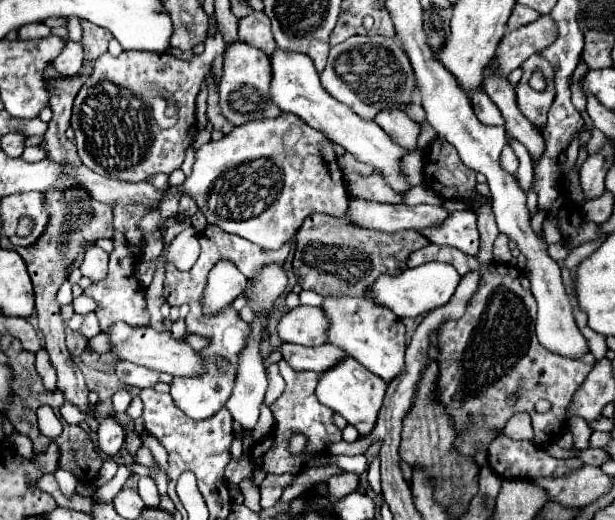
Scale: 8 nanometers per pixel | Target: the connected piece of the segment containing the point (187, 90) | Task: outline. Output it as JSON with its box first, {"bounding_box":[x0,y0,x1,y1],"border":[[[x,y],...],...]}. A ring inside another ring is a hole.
{"bounding_box":[72,28,224,182],"border":[[[216,28],[216,32],[206,38],[206,50],[190,62],[158,52],[126,50],[120,56],[110,56],[108,52],[102,54],[74,100],[72,128],[76,132],[74,142],[82,164],[98,174],[126,182],[140,182],[148,178],[148,174],[170,174],[180,168],[186,150],[196,136],[196,94],[204,74],[210,72],[212,60],[218,54],[224,54],[224,48],[222,32]],[[158,92],[172,94],[178,104],[178,124],[170,130],[160,128],[152,116],[152,98]]]}

